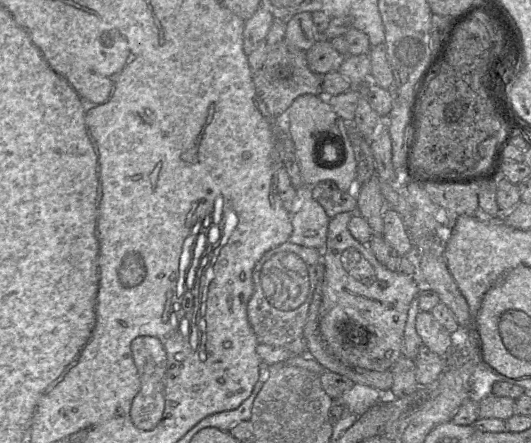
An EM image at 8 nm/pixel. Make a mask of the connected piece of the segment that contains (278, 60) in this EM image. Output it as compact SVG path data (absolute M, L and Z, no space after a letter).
M284 39L269 48L265 62L260 69L253 72L253 81L256 93L269 113L277 119L284 119L288 108L297 97L304 94L323 96L322 76L309 69L305 51Z

